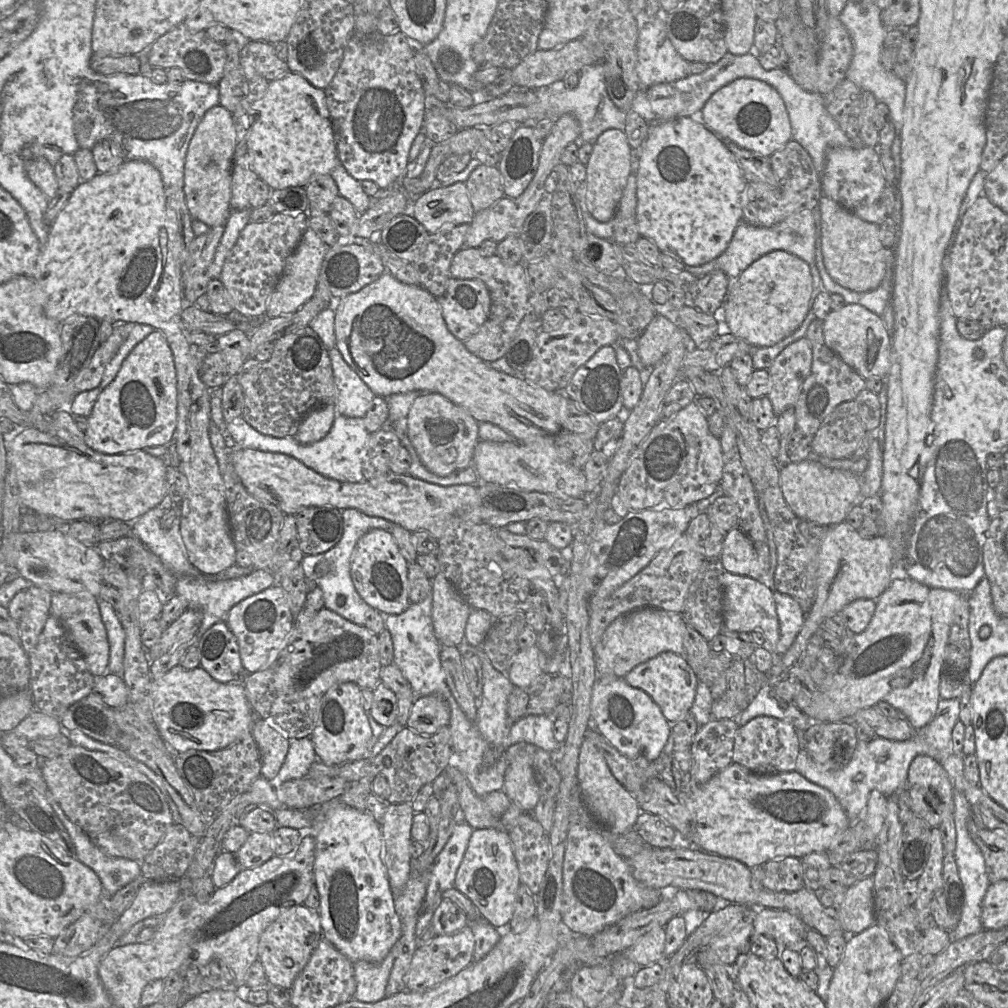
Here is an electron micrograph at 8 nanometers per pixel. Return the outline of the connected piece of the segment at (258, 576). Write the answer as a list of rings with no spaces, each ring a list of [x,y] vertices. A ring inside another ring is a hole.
[[[255,570],[251,574],[229,580],[216,580],[208,576],[178,576],[175,594],[182,597],[188,608],[199,609],[203,614],[201,625],[197,631],[197,638],[214,624],[227,620],[231,608],[242,600],[253,596],[275,584],[275,578],[269,570]]]

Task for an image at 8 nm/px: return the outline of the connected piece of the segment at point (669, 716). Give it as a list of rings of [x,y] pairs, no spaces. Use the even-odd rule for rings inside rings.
[[[662,652],[638,665],[624,677],[624,680],[631,687],[647,693],[671,725],[684,719],[690,713],[699,682],[685,657],[673,652]]]

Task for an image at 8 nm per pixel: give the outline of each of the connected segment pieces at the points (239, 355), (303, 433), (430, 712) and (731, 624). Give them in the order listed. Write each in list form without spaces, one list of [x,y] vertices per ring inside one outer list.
[[[233,330],[215,337],[217,346],[224,356],[228,374],[236,376],[250,357],[249,336],[240,330]]]
[[[334,404],[314,407],[303,418],[294,438],[304,445],[322,440],[329,433],[337,415]]]
[[[439,695],[416,697],[411,706],[406,727],[421,735],[433,735],[448,727],[450,708]]]
[[[726,570],[720,576],[720,583],[723,587],[724,629],[746,633],[751,633],[755,629],[761,630],[765,635],[763,647],[774,655],[775,647],[780,638],[780,627],[772,591],[753,578]]]

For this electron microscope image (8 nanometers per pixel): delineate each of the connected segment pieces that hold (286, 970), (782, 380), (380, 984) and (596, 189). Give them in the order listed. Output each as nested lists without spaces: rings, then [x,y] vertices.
[[[301,904],[283,912],[265,929],[258,944],[258,960],[263,966],[269,985],[290,989],[321,939],[319,910]]]
[[[805,336],[785,347],[774,359],[767,369],[771,379],[771,390],[767,397],[776,416],[794,407],[811,366],[812,349]]]
[[[398,941],[379,963],[359,960],[353,963],[356,991],[353,999],[375,1003],[386,997],[385,989],[395,958],[399,953]]]
[[[623,130],[604,131],[593,143],[592,154],[586,165],[586,204],[591,215],[601,223],[612,220],[621,200],[628,176],[632,172],[632,149]]]

